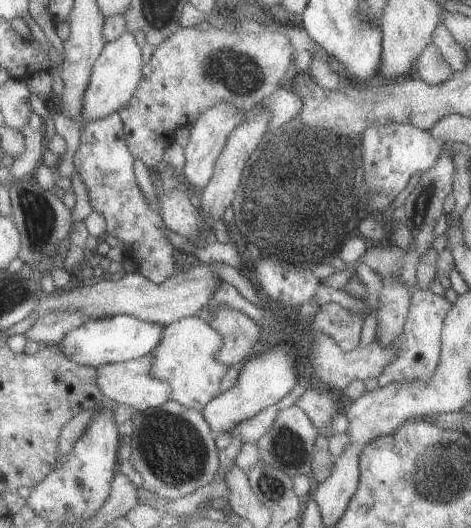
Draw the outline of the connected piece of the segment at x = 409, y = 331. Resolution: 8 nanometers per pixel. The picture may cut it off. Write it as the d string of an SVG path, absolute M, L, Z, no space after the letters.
M416 288L413 291L406 323L397 339L393 341L393 345L390 346L398 350L397 356L377 377L380 388L392 382L412 380L427 382L430 379L439 362L443 321L450 308L451 303L442 294L435 294L431 289Z

